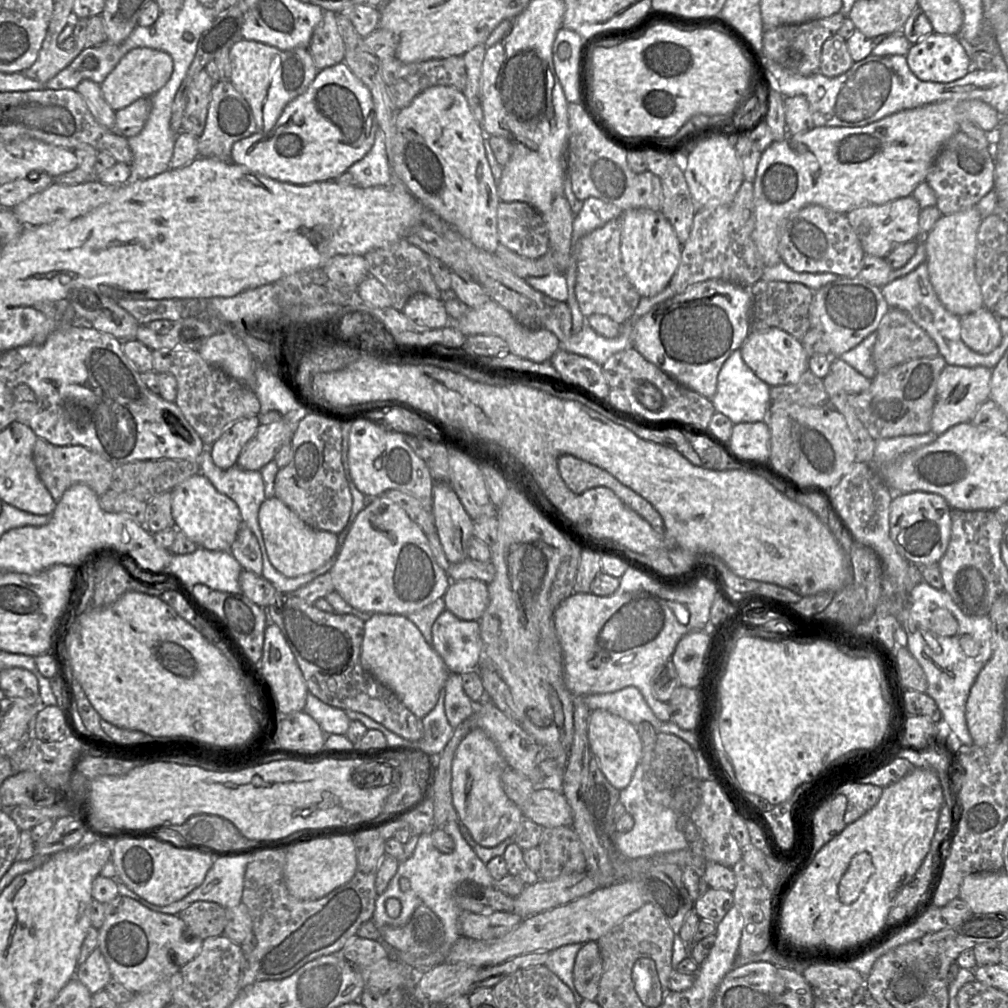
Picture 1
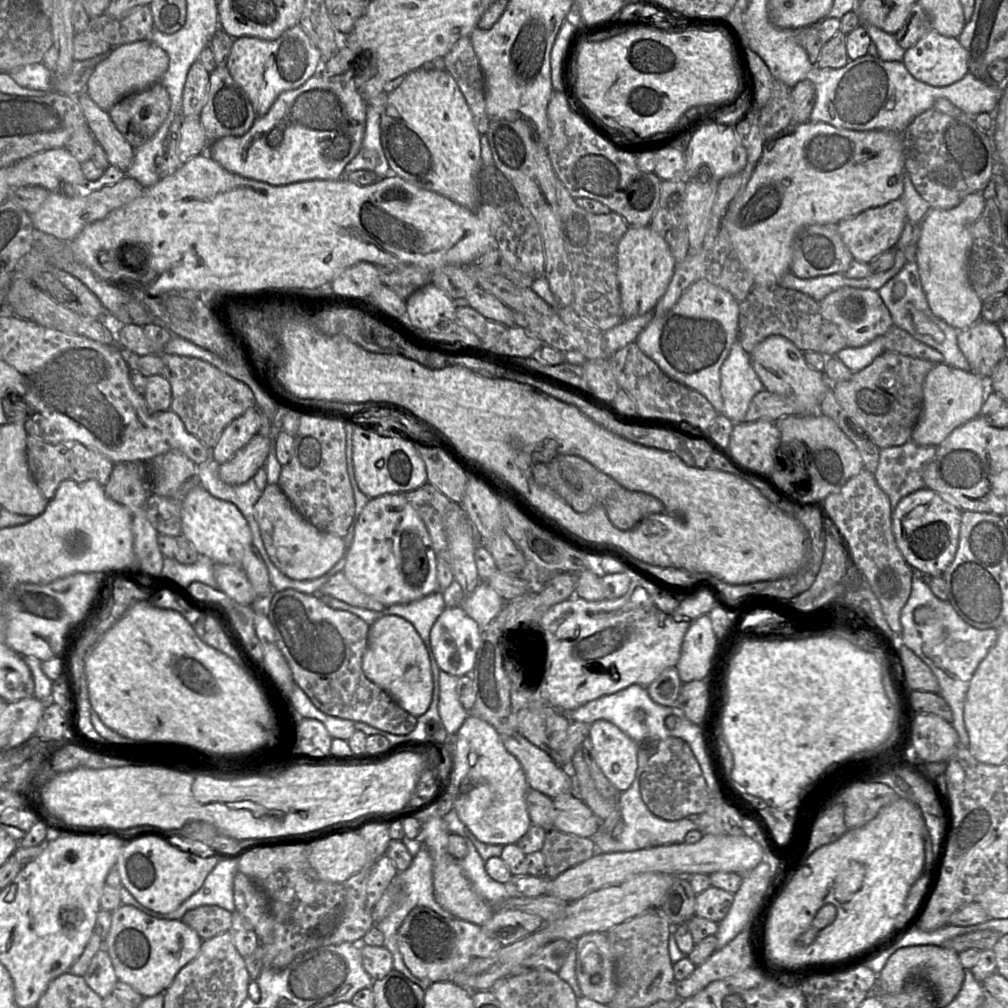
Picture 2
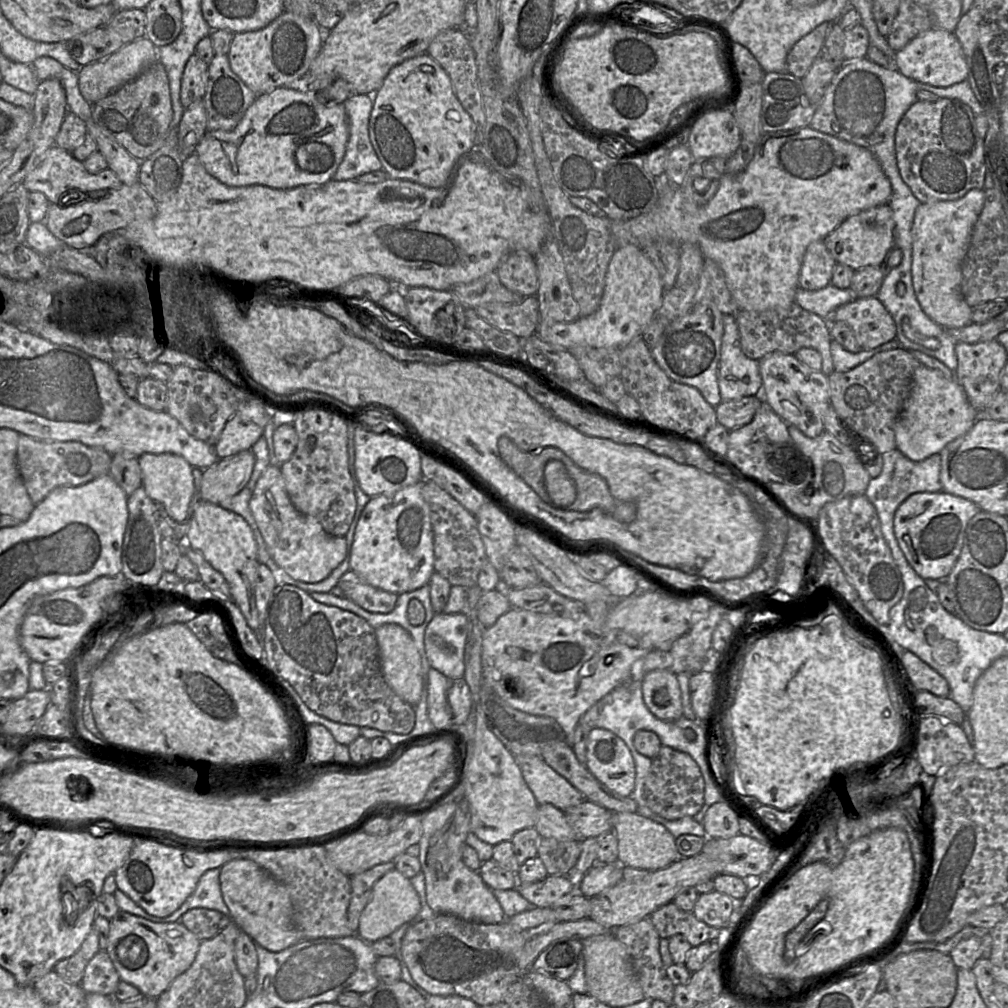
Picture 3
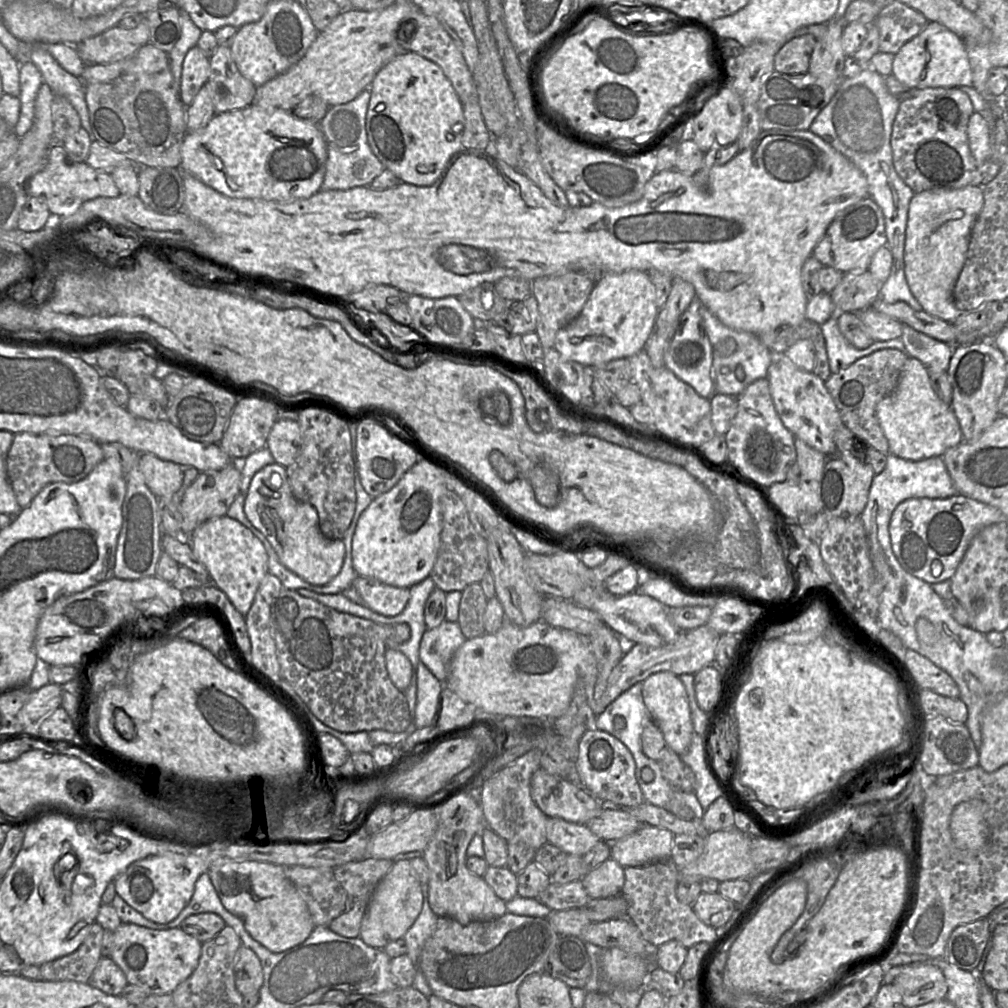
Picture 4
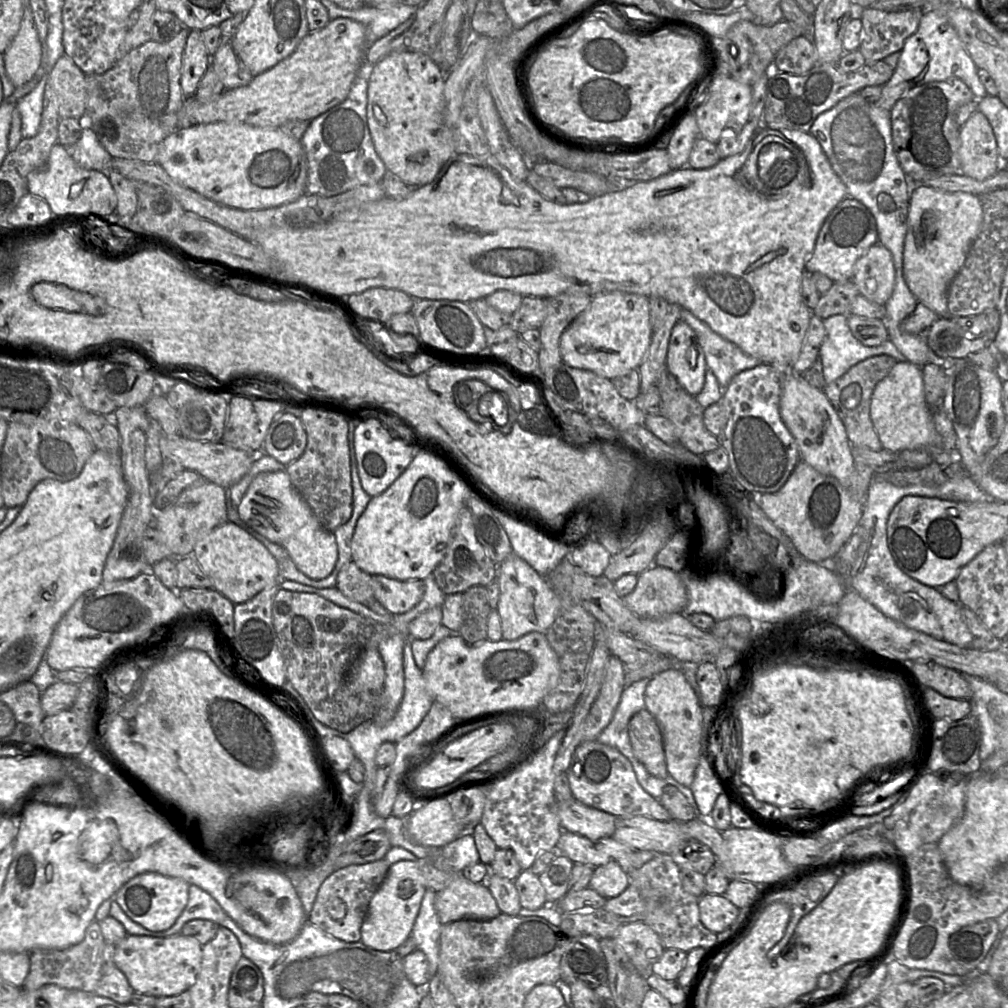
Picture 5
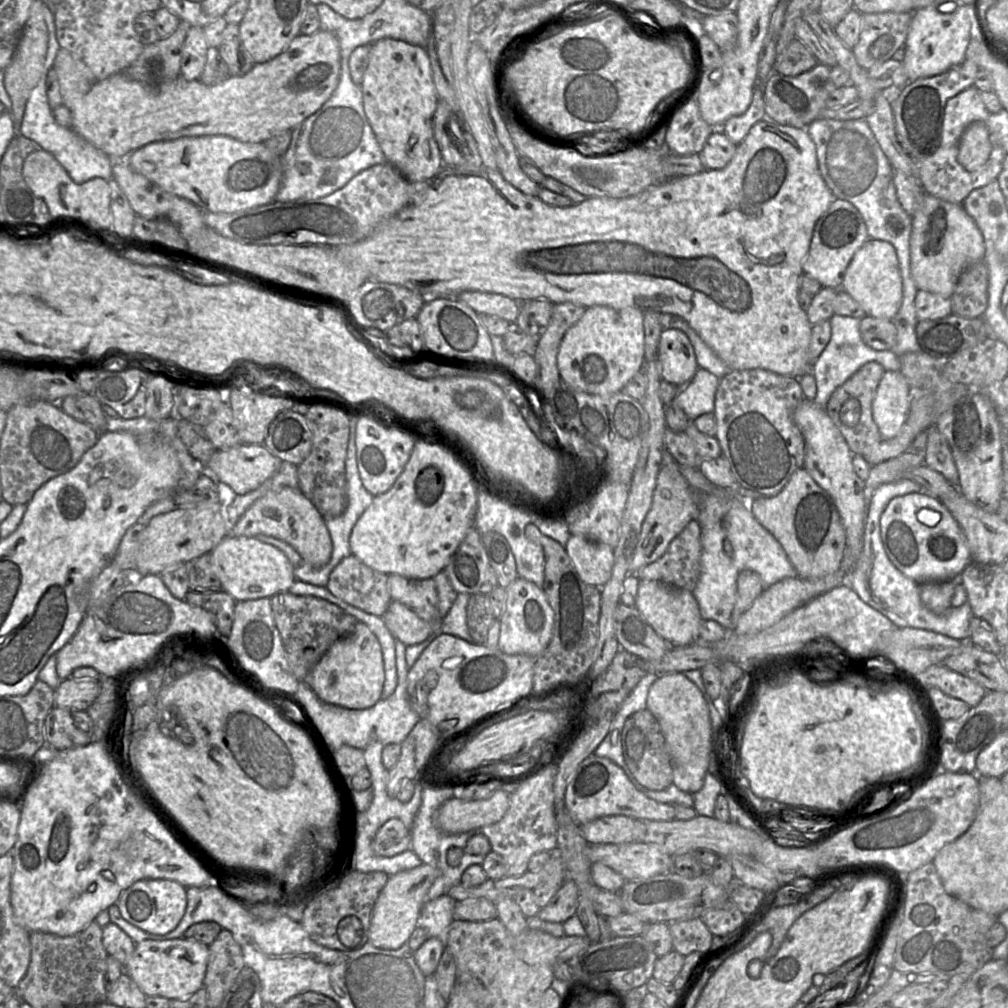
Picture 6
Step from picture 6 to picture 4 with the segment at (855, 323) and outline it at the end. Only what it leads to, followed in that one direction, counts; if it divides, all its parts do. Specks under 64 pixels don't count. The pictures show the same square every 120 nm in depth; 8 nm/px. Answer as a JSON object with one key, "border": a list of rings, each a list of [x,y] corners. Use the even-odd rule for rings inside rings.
{"border":[[[831,317],[822,324],[821,330],[825,339],[829,367],[832,374],[837,374],[860,358],[879,350],[896,349],[906,352],[901,339],[898,338],[890,341],[874,341],[866,349],[857,349],[841,334],[836,317]]]}

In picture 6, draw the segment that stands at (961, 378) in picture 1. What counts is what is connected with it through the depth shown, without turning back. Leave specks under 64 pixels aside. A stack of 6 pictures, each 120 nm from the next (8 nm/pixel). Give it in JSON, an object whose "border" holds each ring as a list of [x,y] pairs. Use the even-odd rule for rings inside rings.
{"border":[[[885,371],[872,402],[873,419],[882,439],[891,439],[902,429],[910,409],[910,388],[904,375]]]}

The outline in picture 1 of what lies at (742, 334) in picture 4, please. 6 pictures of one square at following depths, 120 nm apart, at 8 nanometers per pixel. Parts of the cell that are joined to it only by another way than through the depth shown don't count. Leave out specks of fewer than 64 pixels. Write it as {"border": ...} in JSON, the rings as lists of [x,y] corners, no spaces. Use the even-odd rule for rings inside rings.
{"border":[[[736,349],[724,362],[718,374],[717,390],[711,402],[716,412],[728,417],[733,424],[766,421],[770,388],[746,365],[740,349]]]}

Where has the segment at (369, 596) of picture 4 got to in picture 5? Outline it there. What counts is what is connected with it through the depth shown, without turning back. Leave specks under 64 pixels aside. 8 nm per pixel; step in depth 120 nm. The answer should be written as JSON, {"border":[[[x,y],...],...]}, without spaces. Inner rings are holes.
{"border":[[[382,575],[372,576],[374,597],[391,614],[402,614],[413,609],[423,598],[422,580],[399,581]]]}

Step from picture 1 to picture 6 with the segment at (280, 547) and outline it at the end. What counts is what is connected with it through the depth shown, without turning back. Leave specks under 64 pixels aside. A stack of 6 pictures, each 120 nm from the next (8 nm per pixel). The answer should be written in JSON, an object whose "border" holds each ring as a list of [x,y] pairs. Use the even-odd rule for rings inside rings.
{"border":[[[284,487],[257,499],[240,517],[231,534],[245,537],[262,534],[282,540],[291,545],[304,562],[316,568],[326,565],[333,551],[323,516],[299,488]]]}

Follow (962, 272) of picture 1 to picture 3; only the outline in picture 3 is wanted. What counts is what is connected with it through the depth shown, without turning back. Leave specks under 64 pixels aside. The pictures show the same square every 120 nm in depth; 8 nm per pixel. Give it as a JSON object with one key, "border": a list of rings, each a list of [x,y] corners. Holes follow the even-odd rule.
{"border":[[[971,189],[958,200],[921,203],[914,214],[911,228],[914,292],[924,313],[944,329],[971,323],[973,308],[961,294],[962,262],[983,206],[984,190]]]}

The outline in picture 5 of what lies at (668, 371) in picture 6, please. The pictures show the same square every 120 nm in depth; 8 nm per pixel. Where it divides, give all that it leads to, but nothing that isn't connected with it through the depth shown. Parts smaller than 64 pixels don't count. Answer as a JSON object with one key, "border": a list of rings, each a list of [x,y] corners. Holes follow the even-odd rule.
{"border":[[[682,320],[672,329],[666,368],[690,395],[696,396],[702,391],[708,368],[705,354],[694,330]]]}

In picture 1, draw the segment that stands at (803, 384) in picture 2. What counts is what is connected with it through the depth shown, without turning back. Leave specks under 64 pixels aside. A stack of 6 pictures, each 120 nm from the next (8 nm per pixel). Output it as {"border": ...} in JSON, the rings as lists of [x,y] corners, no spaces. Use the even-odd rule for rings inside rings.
{"border":[[[779,328],[751,332],[740,351],[746,365],[770,387],[795,384],[808,370],[809,357],[800,341]]]}

